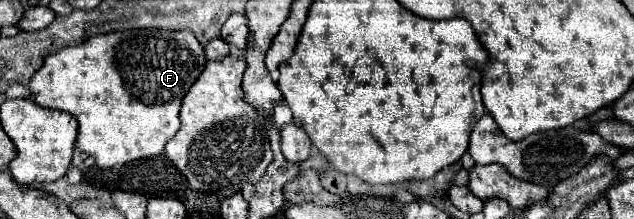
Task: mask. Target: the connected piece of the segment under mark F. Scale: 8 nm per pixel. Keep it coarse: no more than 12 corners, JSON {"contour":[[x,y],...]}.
{"contour":[[187,31],[89,37],[31,79],[111,169],[155,157],[205,67]]}

